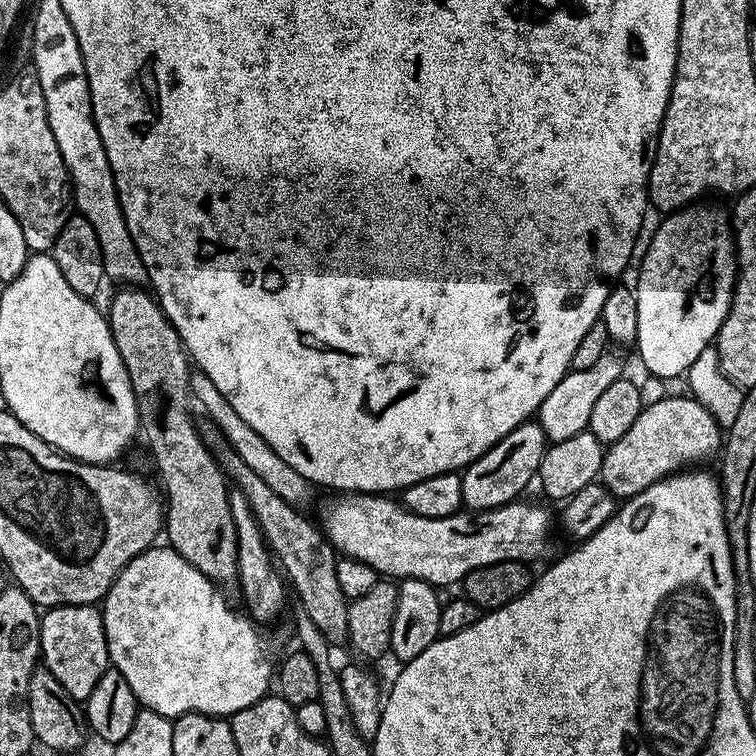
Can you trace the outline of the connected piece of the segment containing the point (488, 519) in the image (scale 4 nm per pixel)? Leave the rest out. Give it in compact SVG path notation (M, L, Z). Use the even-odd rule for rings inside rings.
M340 494L337 500L324 512L322 531L324 536L340 556L349 556L374 566L374 570L384 578L400 580L421 580L433 586L440 584L459 585L464 576L479 567L502 563L507 560L532 562L548 548L548 535L554 528L554 516L540 504L527 504L524 498L500 505L484 512L461 510L446 518L422 518L414 514L403 503L394 501L384 494Z

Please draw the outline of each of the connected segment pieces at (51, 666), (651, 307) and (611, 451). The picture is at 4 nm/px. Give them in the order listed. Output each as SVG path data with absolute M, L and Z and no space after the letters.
M63 604L47 609L40 617L40 654L43 667L48 668L50 674L62 682L62 686L66 686L68 693L75 700L87 701L94 686L98 686L98 678L102 678L102 674L110 667L103 611L94 604Z
M697 202L681 208L679 212L665 215L644 252L640 277L634 283L638 298L638 334L634 348L640 351L640 360L645 368L643 371L649 376L683 377L698 354L715 341L732 305L738 271L732 222L727 211L707 208L706 205Z
M691 395L667 396L662 402L645 404L634 418L634 426L607 445L598 477L606 491L617 498L636 496L642 490L687 469L695 460L704 460L721 451L722 429L710 410Z

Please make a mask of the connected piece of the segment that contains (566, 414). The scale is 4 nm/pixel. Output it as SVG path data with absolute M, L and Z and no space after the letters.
M604 352L602 358L598 358L598 362L594 362L594 366L589 366L586 370L570 370L562 378L562 382L558 382L558 386L554 386L550 394L546 394L546 402L542 402L539 407L536 420L549 443L564 442L578 433L587 431L591 411L602 395L602 390L606 390L625 375L624 360L615 356L614 352Z

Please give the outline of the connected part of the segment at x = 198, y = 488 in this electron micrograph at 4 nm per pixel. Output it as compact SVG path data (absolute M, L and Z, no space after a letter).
M124 286L112 296L106 307L108 325L114 338L114 346L118 346L118 354L122 354L122 362L126 366L126 374L130 374L130 386L134 390L134 398L140 415L140 432L142 440L148 443L152 451L152 460L156 463L156 472L160 475L159 483L164 483L166 493L166 536L167 543L190 566L202 570L206 578L216 581L217 585L225 586L238 576L238 538L234 530L234 514L230 514L229 481L226 479L219 462L213 456L197 428L197 421L192 421L192 412L188 409L190 393L188 391L188 373L190 357L184 349L180 335L160 309L155 295L140 286Z

